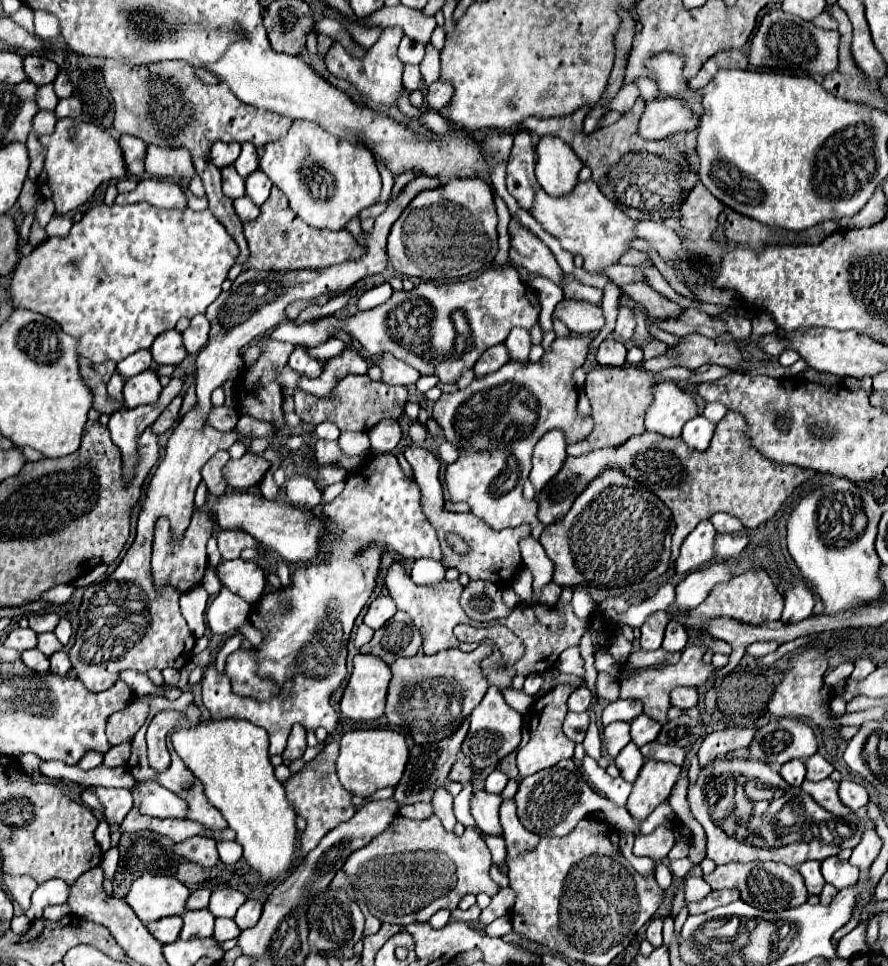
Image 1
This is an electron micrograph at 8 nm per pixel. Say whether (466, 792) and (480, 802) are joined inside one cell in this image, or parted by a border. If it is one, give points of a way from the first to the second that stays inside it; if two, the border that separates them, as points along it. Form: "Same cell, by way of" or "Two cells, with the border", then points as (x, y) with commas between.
Two cells, with the border (474, 793), (470, 800), (470, 812), (471, 815), (473, 815), (473, 817), (475, 818), (475, 821), (477, 822), (477, 825), (480, 828)

